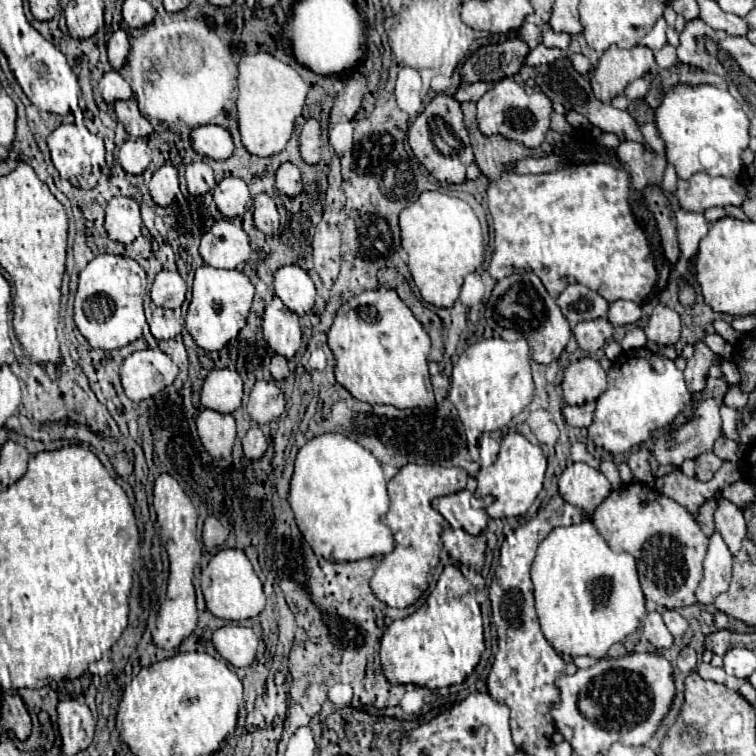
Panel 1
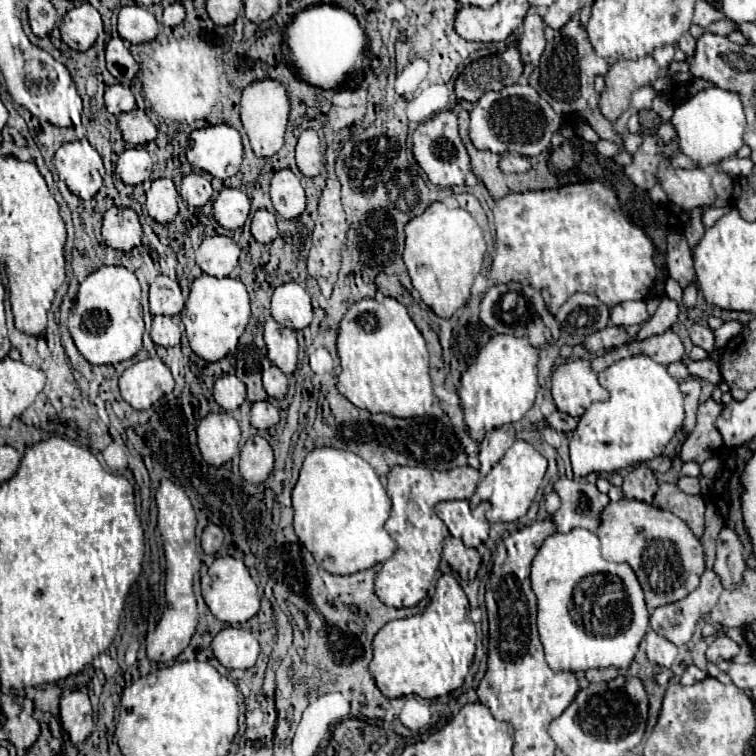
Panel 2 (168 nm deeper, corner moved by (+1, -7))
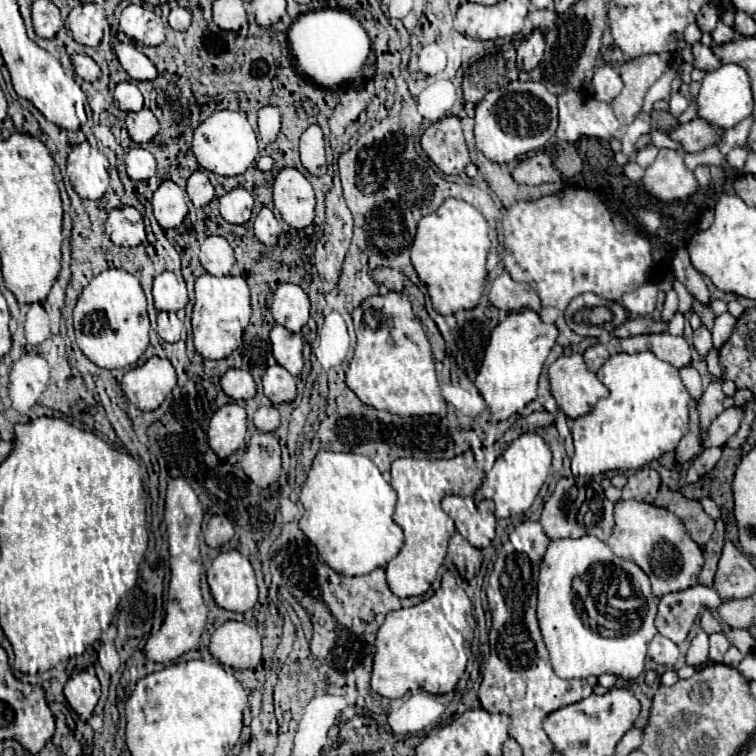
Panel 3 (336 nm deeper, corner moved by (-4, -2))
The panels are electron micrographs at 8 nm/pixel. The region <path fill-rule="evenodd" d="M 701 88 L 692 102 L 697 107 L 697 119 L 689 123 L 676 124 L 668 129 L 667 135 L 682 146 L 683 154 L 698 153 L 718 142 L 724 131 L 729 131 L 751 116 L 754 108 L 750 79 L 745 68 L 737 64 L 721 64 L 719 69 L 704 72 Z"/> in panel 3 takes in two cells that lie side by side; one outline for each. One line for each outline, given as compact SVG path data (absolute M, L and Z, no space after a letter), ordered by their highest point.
M721 64L719 69L704 72L701 88L692 102L697 107L697 118L706 120L710 126L722 132L729 131L751 116L754 108L750 79L745 68L737 64Z
M700 118L692 119L689 123L676 124L675 128L667 131L668 138L682 146L683 154L698 153L715 145L722 133Z

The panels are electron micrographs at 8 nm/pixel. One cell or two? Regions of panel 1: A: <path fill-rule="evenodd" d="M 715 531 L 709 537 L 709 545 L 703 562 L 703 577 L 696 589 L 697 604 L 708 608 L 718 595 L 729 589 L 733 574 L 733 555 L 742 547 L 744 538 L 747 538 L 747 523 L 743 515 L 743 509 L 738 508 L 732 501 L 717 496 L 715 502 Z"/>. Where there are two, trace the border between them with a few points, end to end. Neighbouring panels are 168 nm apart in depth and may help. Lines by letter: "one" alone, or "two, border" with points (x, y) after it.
A: two, border (715, 530), (719, 532), (727, 548), (733, 554)

